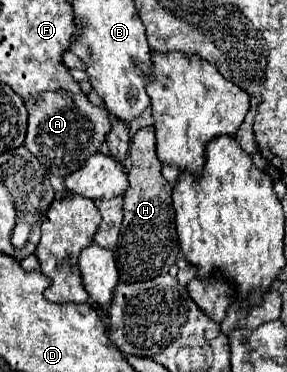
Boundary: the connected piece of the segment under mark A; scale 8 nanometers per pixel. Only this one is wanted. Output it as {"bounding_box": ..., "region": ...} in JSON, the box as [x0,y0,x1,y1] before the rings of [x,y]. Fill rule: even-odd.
{"bounding_box":[25,93,111,177],"region":[[[43,93],[41,97],[27,101],[27,111],[29,127],[25,147],[41,161],[41,165],[45,165],[51,175],[59,177],[67,177],[69,173],[81,169],[81,165],[85,165],[85,161],[99,151],[111,129],[109,113],[103,107],[91,105],[85,93]]]}

